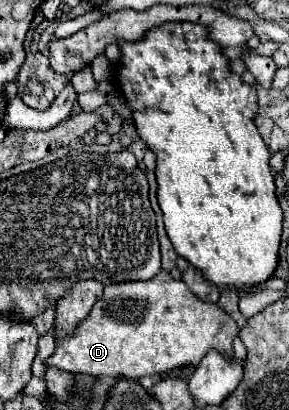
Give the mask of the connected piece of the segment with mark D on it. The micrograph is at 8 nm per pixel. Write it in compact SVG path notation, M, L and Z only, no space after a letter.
M162 270L148 282L124 282L106 286L104 298L94 304L88 320L76 328L74 336L58 342L56 352L48 358L46 366L56 366L72 374L138 380L150 374L166 374L182 366L198 366L210 350L218 350L222 356L232 358L232 340L236 334L238 324L232 320L232 316L222 312L218 304L200 302L182 280L174 280L166 270Z

